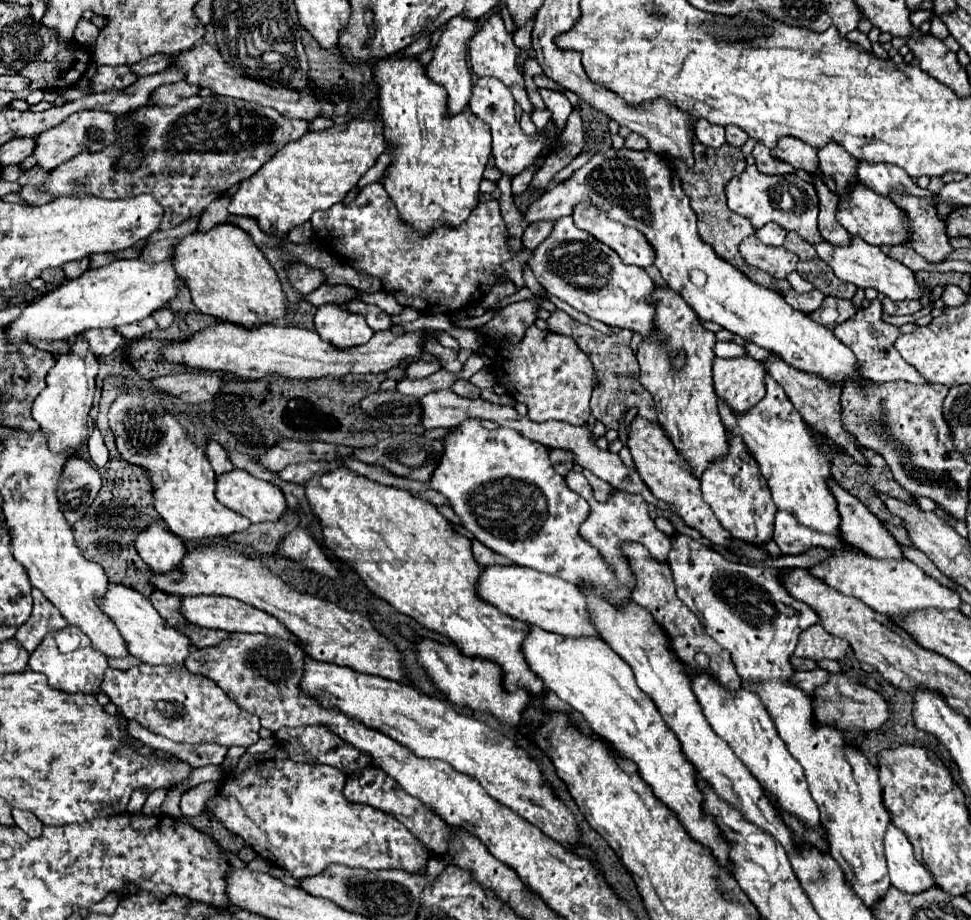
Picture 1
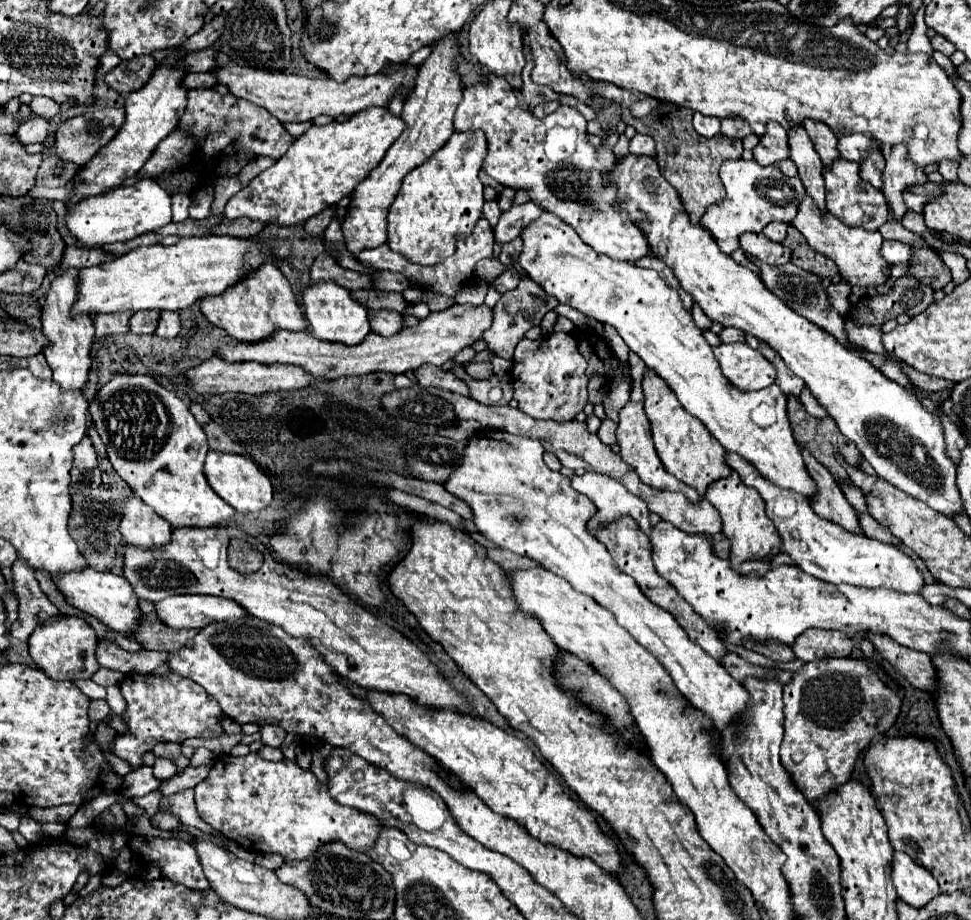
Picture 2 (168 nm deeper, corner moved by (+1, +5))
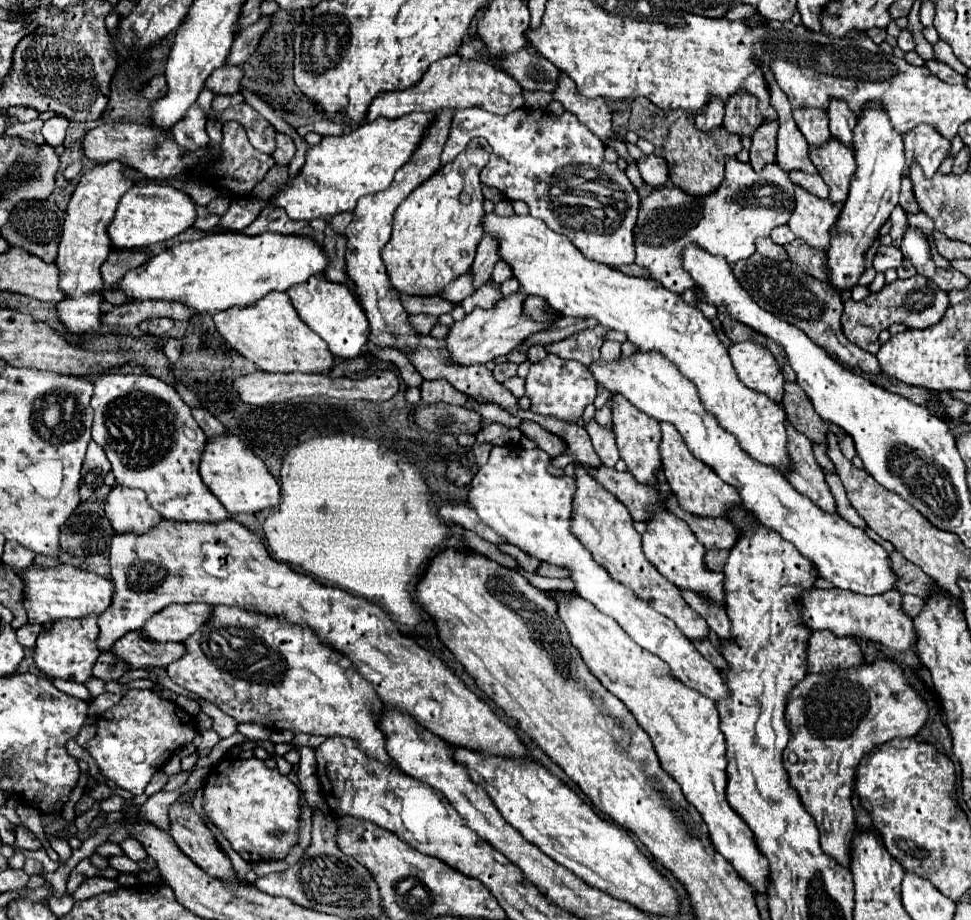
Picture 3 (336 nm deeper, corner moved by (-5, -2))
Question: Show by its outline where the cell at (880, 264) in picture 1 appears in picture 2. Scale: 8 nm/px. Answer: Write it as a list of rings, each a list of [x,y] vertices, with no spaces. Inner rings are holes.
[[[804,195],[796,217],[792,219],[792,225],[806,237],[808,245],[814,251],[820,251],[828,255],[840,269],[842,279],[846,279],[850,285],[862,285],[862,287],[878,287],[886,285],[886,271],[890,271],[890,265],[880,259],[880,247],[882,247],[882,235],[878,231],[866,231],[862,227],[848,227],[840,219],[836,219],[832,213],[820,215],[820,209],[812,201],[810,195]]]

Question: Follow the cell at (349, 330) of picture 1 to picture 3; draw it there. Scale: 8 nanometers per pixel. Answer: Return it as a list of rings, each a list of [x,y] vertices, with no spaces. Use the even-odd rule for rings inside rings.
[[[310,276],[306,282],[292,286],[288,290],[288,296],[298,310],[298,316],[328,344],[334,356],[348,360],[356,358],[362,352],[368,342],[368,318],[346,284],[328,282],[322,276]]]

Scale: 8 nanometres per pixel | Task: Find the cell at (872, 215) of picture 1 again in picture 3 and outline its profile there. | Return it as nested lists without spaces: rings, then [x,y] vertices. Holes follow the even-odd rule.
[[[830,138],[822,148],[810,148],[810,160],[830,188],[830,202],[844,202],[856,170],[854,152],[842,146],[836,138]]]

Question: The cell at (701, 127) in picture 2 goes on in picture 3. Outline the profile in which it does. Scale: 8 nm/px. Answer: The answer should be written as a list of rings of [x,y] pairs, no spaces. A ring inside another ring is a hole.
[[[710,100],[702,114],[696,114],[696,126],[702,132],[710,132],[712,128],[720,128],[724,118],[724,106],[720,100]]]

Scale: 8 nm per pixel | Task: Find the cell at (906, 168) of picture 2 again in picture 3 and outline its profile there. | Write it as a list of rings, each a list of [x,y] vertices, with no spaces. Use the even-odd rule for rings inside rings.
[[[926,124],[916,126],[910,134],[904,136],[906,166],[904,166],[902,176],[908,176],[908,170],[914,162],[922,168],[926,178],[932,178],[938,166],[942,164],[942,160],[946,158],[948,150],[950,150],[950,142],[942,138],[936,130],[932,130]]]

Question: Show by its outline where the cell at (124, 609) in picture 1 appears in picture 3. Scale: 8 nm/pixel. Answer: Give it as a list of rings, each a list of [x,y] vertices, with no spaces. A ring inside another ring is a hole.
[[[30,566],[24,572],[24,608],[28,612],[30,622],[46,624],[62,618],[86,618],[90,614],[104,614],[110,608],[114,596],[114,584],[94,572],[78,570],[74,566],[54,566],[54,568],[38,568]]]

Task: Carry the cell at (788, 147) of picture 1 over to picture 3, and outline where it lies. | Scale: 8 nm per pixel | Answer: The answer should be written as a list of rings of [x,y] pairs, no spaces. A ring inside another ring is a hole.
[[[762,122],[754,132],[750,148],[750,164],[754,170],[762,170],[766,164],[776,162],[776,136],[778,122]]]

